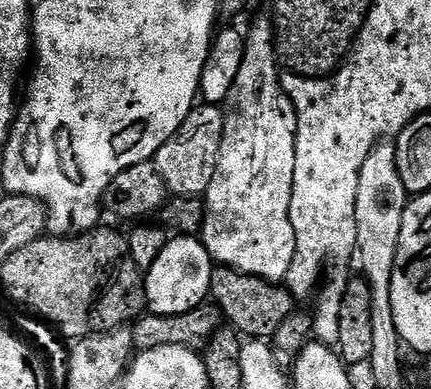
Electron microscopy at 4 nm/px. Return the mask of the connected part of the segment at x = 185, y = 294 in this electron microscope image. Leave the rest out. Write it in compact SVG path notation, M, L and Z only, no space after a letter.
M180 234L178 237L168 238L165 249L161 249L157 261L145 273L143 288L147 294L147 311L153 315L184 315L193 309L204 306L211 294L211 273L213 260L205 249L202 238Z

